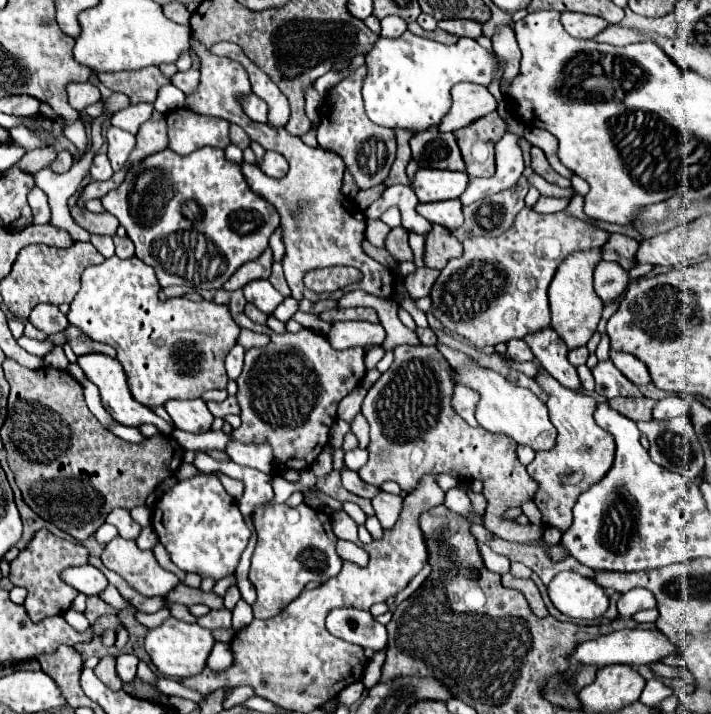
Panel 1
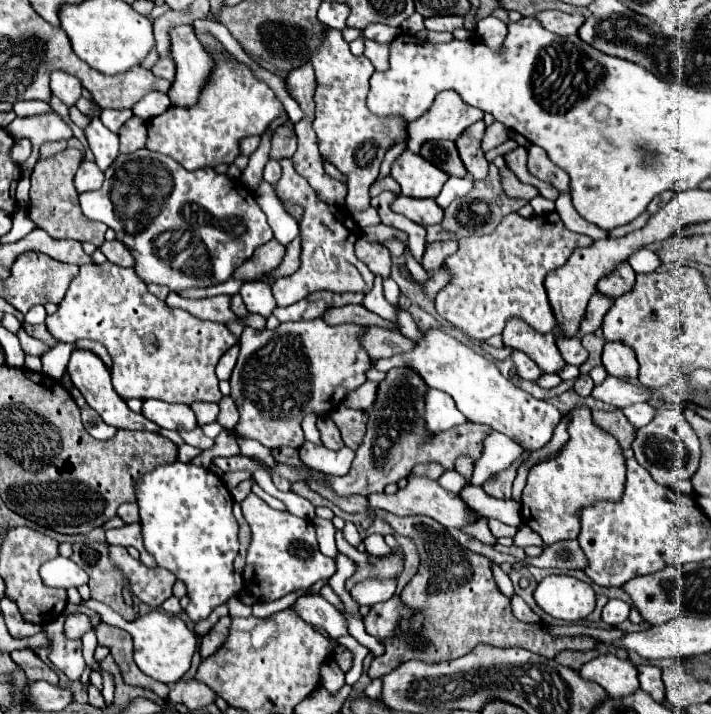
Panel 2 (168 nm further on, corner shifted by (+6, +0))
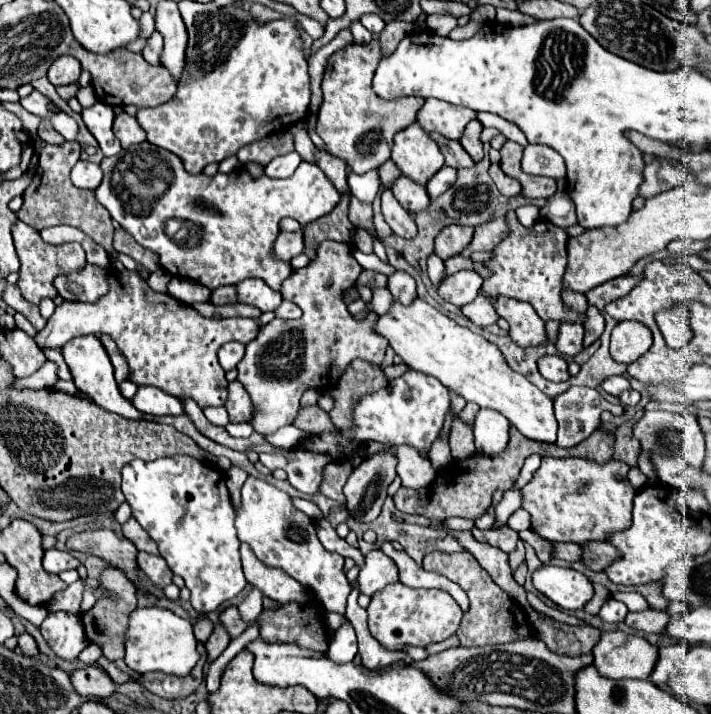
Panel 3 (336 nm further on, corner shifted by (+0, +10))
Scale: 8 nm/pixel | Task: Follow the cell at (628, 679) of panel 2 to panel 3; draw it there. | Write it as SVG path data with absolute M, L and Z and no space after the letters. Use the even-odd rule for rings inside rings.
M603 632L593 648L595 668L605 678L649 678L659 650L645 638L625 632Z

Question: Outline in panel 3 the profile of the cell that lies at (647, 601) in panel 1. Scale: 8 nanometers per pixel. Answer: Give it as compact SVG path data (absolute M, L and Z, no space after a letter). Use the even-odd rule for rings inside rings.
M607 600L605 604L603 604L603 608L601 608L601 612L599 612L599 618L601 620L605 620L605 622L621 622L621 620L625 620L625 616L627 616L627 606L623 604L623 602L617 602L617 600Z

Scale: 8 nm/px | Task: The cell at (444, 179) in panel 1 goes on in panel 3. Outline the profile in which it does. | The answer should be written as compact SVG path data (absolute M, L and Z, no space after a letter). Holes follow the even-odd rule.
M417 122L395 136L391 160L405 176L419 184L425 184L445 164L437 142Z

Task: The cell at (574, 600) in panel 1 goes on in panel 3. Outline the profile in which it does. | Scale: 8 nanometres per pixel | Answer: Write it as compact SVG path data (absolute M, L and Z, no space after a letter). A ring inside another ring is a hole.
M543 564L533 572L533 586L563 610L581 610L593 598L593 586L577 570Z

